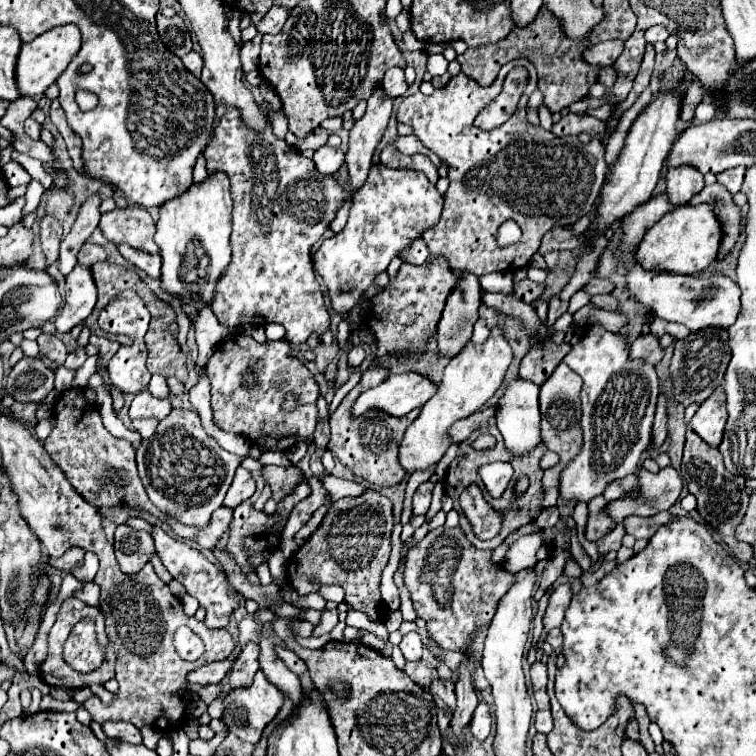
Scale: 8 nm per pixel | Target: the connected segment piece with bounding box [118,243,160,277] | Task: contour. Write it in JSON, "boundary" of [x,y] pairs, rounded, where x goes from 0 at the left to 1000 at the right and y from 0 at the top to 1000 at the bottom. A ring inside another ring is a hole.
{"boundary":[[[156,324],[156,332],[161,335],[161,340],[172,348],[177,348],[183,356],[193,358],[201,366],[212,366],[212,337],[198,337],[190,332],[180,332],[172,324]]]}

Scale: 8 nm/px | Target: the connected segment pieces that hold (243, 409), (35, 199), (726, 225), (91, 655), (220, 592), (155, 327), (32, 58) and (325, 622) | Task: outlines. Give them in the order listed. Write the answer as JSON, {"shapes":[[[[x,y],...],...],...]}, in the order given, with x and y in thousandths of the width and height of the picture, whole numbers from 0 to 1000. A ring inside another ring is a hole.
{"shapes":[[[[325,443],[299,448],[275,478],[275,499],[280,512],[280,552],[294,570],[323,575],[336,589],[373,599],[394,583],[413,583],[421,560],[421,507],[399,478],[384,472],[384,456],[376,448],[352,456]],[[331,480],[341,480],[341,488],[331,488]],[[384,522],[389,530],[381,530]]],[[[42,237],[37,246],[36,246],[36,253],[33,255],[33,266],[34,270],[29,278],[29,287],[34,287],[36,284],[38,284],[40,282],[45,280],[52,270],[53,270],[53,265],[54,265],[54,259],[58,255],[60,250],[58,247],[54,245],[53,241]]],[[[944,242],[944,245],[934,245],[929,250],[929,255],[923,255],[915,266],[915,271],[926,271],[926,269],[934,269],[944,276],[950,292],[952,292],[952,300],[955,300],[955,319],[952,319],[952,329],[950,329],[950,340],[947,345],[958,345],[968,327],[974,324],[976,313],[979,313],[979,306],[981,306],[981,276],[971,271],[968,266],[968,255],[952,245],[952,242]]],[[[108,819],[85,853],[85,874],[106,890],[116,890],[135,880],[140,861],[127,848],[122,819]]],[[[204,697],[204,721],[206,721],[206,734],[212,737],[212,742],[217,745],[217,750],[222,753],[222,758],[238,769],[246,782],[251,787],[257,787],[262,795],[265,795],[265,803],[272,806],[272,819],[270,819],[270,827],[275,832],[294,832],[302,827],[307,811],[315,806],[317,800],[317,790],[310,787],[307,776],[302,774],[296,758],[283,747],[278,745],[262,726],[254,726],[251,721],[241,718],[241,716],[233,716],[228,713],[220,702],[214,702],[212,697]]],[[[198,385],[188,390],[188,398],[193,409],[198,411],[198,435],[193,440],[193,462],[196,462],[196,491],[209,493],[214,499],[230,496],[241,507],[249,501],[246,491],[246,475],[249,470],[241,467],[235,456],[235,430],[233,417],[228,406],[209,393],[204,393]]],[[[101,33],[71,36],[63,44],[56,44],[53,49],[48,49],[45,54],[29,57],[29,65],[26,65],[24,78],[21,78],[21,91],[19,91],[26,128],[56,126],[58,118],[66,115],[79,102],[79,97],[98,78],[103,65],[106,65],[106,41]]],[[[429,808],[426,811],[426,824],[415,832],[415,843],[429,840],[429,837],[437,837],[444,824],[447,824],[447,808]]]]}

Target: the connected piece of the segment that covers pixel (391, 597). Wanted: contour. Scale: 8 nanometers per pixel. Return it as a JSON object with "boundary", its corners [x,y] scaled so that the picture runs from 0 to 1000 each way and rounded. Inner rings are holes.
{"boundary":[[[529,692],[522,693],[517,708],[517,733],[513,747],[507,755],[503,772],[505,792],[509,799],[516,800],[517,808],[526,807],[530,799],[528,780],[524,772],[521,771],[521,759],[526,753],[529,729],[532,728],[532,716],[529,713],[530,702],[532,694]]]}

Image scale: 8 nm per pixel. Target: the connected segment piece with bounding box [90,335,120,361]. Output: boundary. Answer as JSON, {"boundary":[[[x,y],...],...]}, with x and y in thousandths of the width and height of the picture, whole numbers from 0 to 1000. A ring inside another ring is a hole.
{"boundary":[[[127,443],[119,446],[119,454],[132,462],[132,472],[135,472],[138,478],[143,478],[143,475],[156,464],[156,459],[159,459],[156,451],[140,451],[140,446],[127,446]]]}

